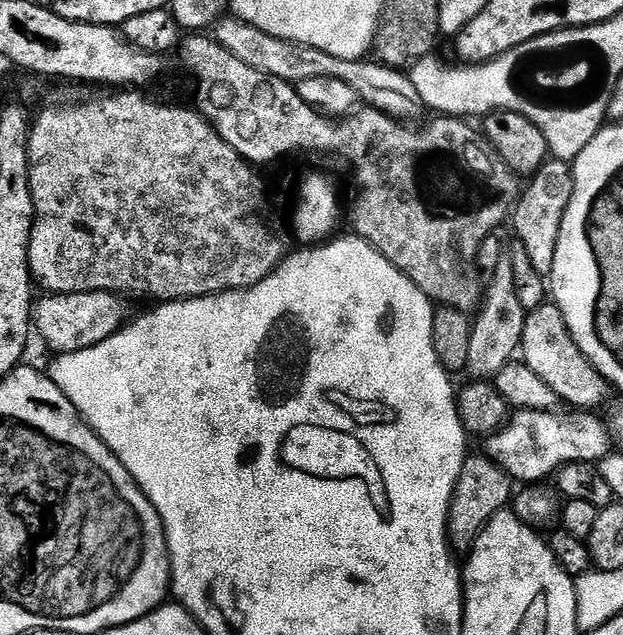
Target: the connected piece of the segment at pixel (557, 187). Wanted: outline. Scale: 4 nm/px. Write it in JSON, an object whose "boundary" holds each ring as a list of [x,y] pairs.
{"boundary":[[[548,158],[547,162],[539,166],[539,170],[530,176],[527,188],[519,199],[519,204],[513,207],[513,219],[515,215],[515,231],[518,242],[525,245],[529,253],[529,261],[533,261],[533,269],[544,277],[550,276],[553,269],[553,257],[555,256],[555,242],[561,233],[561,221],[565,217],[565,209],[573,197],[573,167],[566,159]]]}

